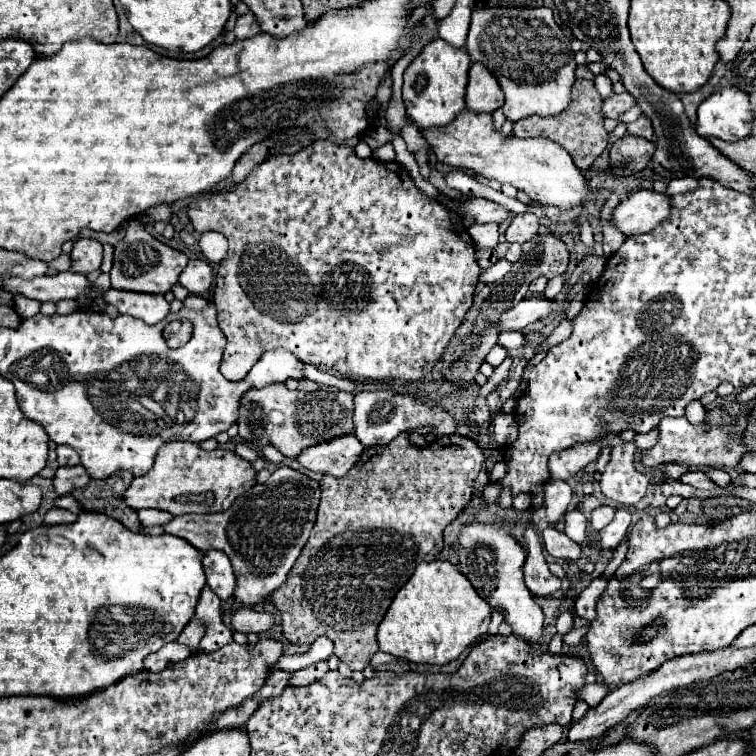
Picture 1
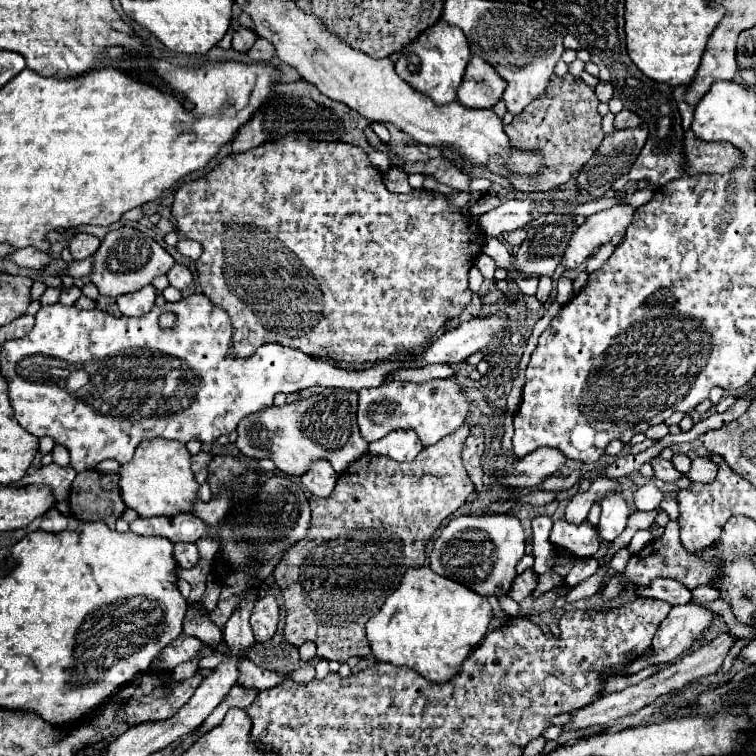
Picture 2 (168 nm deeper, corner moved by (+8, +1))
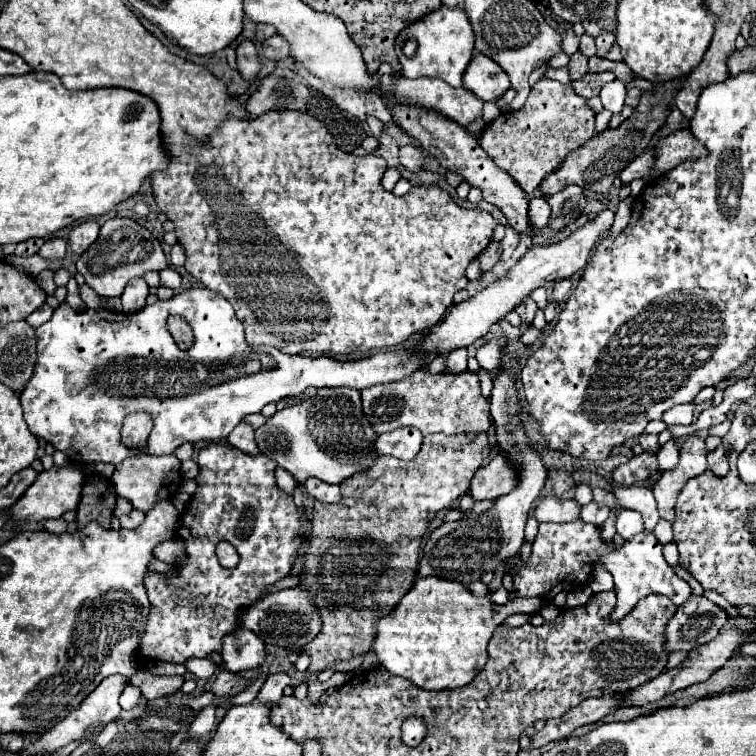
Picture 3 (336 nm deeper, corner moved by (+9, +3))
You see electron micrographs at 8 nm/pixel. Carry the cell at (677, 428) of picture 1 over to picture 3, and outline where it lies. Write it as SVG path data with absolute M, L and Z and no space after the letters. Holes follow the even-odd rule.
M679 404L669 408L662 416L667 425L690 425L693 422L693 404Z

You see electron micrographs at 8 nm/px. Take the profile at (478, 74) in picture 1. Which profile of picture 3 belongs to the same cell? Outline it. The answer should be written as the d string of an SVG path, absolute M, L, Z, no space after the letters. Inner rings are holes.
M475 54L463 74L463 86L481 100L497 100L509 90L509 76L485 54Z

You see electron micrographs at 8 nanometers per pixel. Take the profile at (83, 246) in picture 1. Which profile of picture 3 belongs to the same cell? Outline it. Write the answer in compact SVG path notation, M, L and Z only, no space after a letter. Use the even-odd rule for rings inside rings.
M95 220L83 222L69 232L69 246L77 256L81 256L97 240L97 236L99 236L99 224Z

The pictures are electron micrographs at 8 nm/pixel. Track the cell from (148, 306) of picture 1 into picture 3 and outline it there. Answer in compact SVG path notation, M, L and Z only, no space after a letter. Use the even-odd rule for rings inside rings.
M135 278L133 282L127 284L125 292L121 294L121 304L123 304L123 312L131 314L137 312L145 306L145 300L149 296L149 286L143 278Z

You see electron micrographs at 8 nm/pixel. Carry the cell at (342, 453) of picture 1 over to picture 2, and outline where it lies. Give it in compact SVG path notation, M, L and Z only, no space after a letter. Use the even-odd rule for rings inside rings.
M316 462L306 476L302 476L302 484L318 498L328 498L336 486L338 474L332 472L332 466L328 462Z

